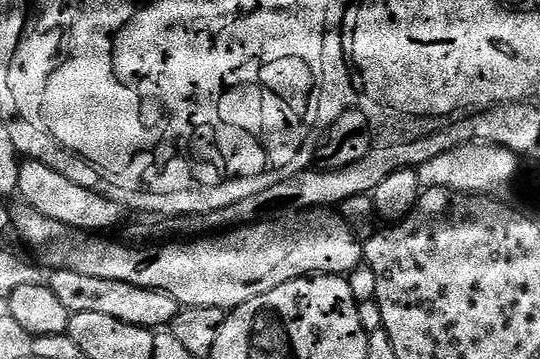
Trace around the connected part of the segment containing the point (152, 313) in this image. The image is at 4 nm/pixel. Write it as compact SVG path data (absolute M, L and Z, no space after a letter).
M53 269L49 273L48 283L52 294L71 314L105 314L108 318L117 318L132 326L151 330L166 330L178 317L180 306L176 298L166 292L153 292L140 286L128 286L128 282L108 282L106 278L88 278L88 274L76 274L74 270Z

